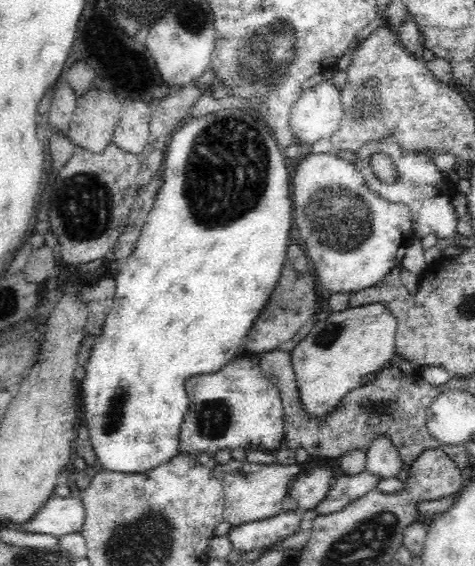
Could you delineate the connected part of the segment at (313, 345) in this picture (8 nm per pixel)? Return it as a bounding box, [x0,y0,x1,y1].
[290,303,398,419]

